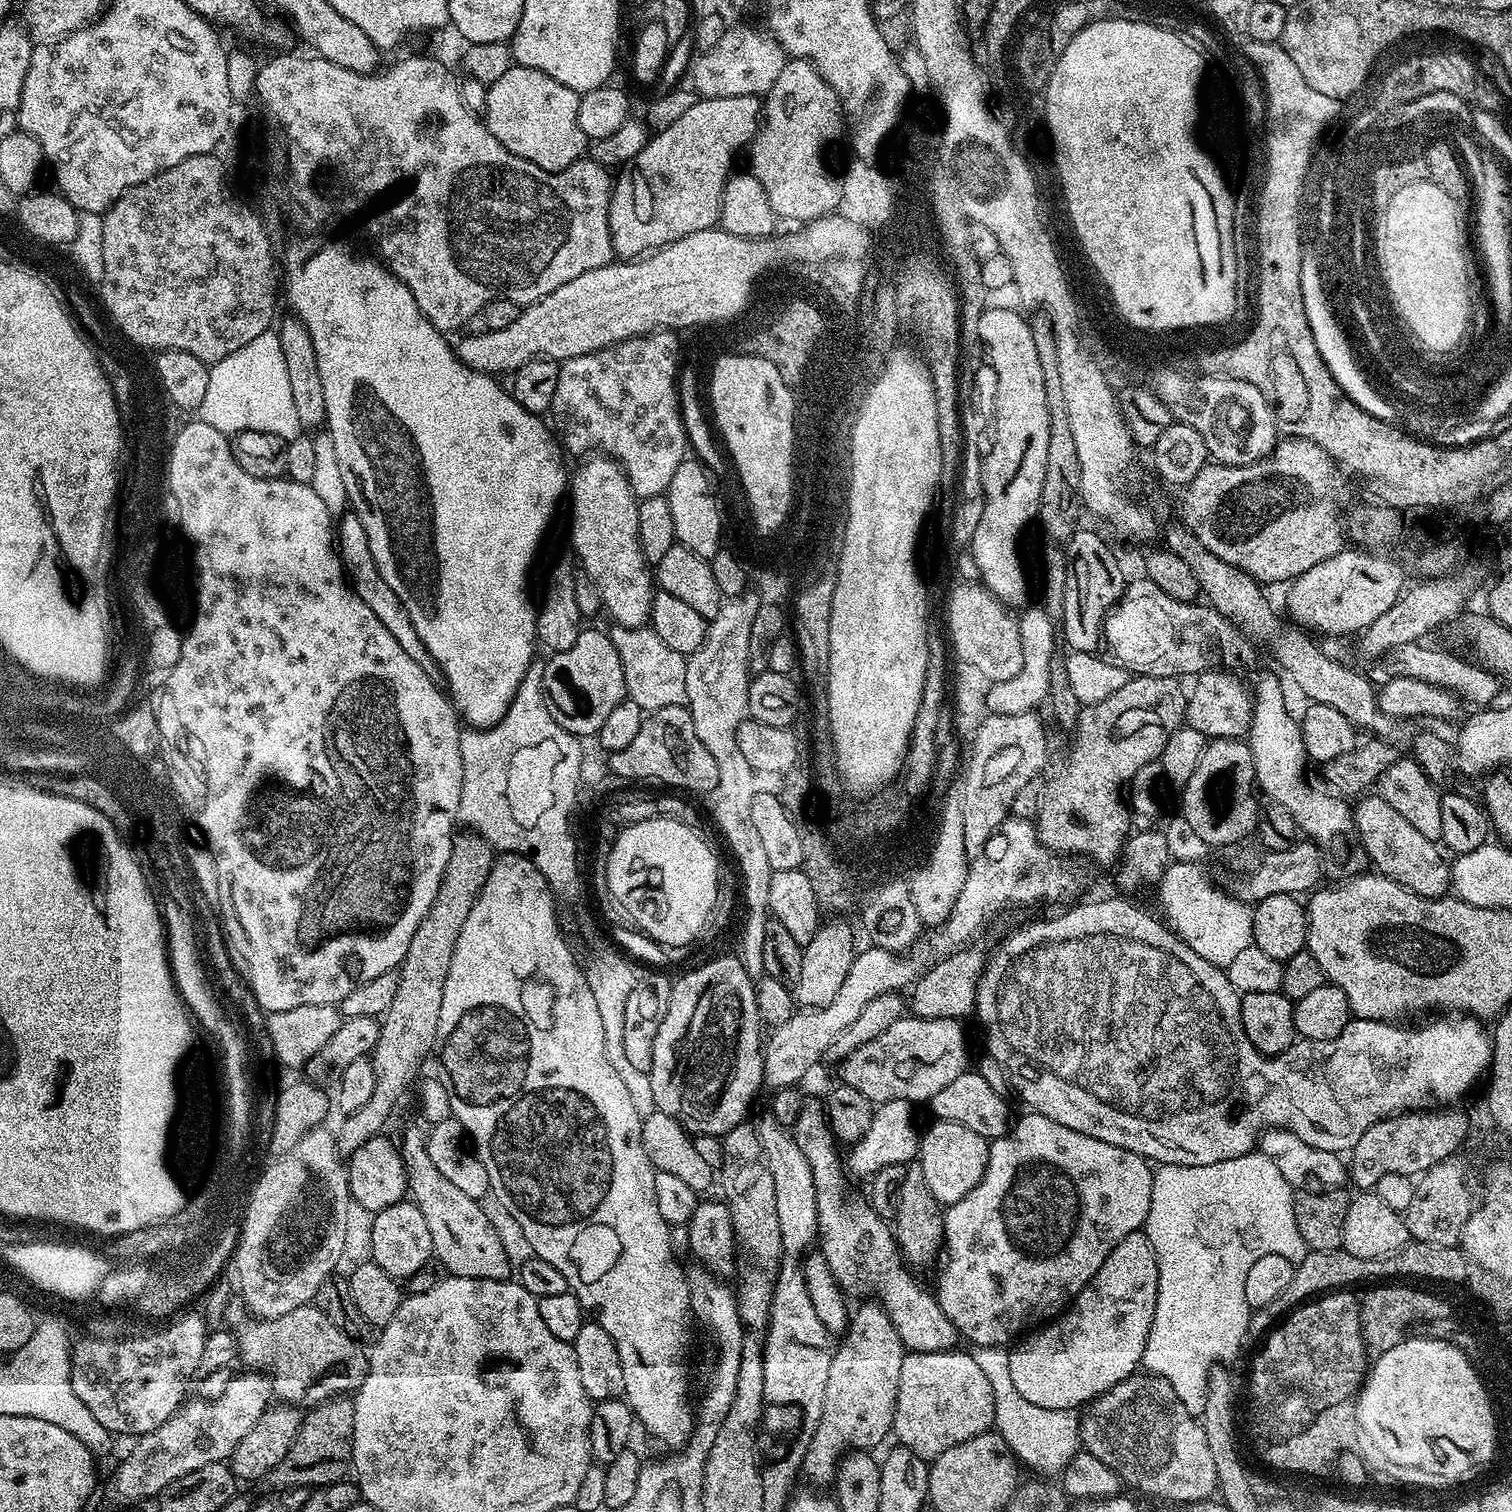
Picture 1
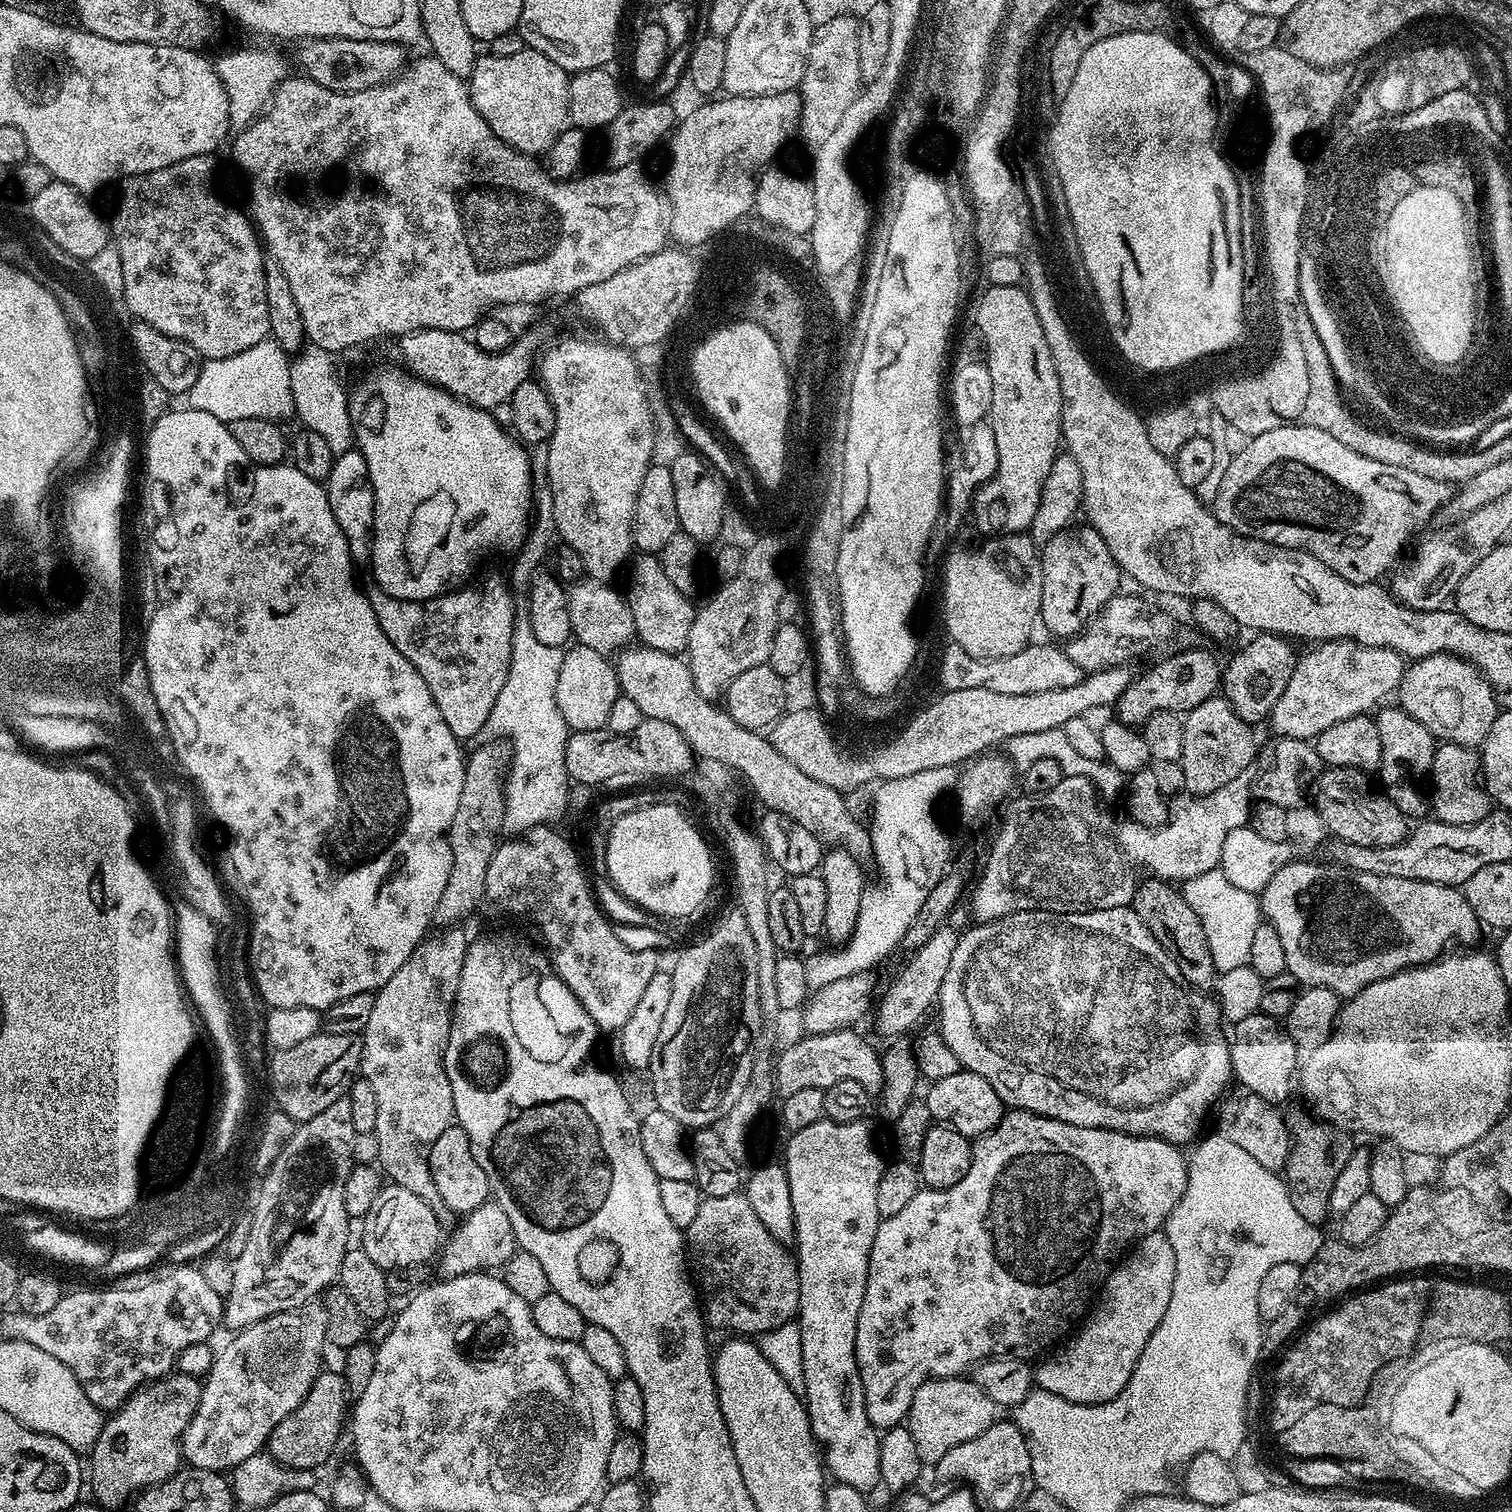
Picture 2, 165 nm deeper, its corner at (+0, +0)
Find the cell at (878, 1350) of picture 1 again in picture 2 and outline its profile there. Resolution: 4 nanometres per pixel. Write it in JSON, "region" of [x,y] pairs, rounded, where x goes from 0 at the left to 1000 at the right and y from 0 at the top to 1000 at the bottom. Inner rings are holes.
{"region":[[[665,735],[660,745],[657,745],[657,747],[651,751],[645,752],[642,757],[642,774],[639,774],[636,782],[631,782],[631,784],[628,786],[609,785],[608,788],[604,790],[604,794],[595,802],[584,805],[581,811],[581,816],[578,816],[573,856],[570,858],[570,866],[567,866],[566,900],[570,911],[570,919],[573,922],[573,935],[580,946],[597,942],[601,938],[602,927],[604,927],[607,917],[615,912],[625,913],[626,910],[635,910],[640,908],[644,903],[655,899],[656,897],[687,897],[691,893],[703,887],[710,880],[709,875],[712,872],[714,874],[720,867],[726,853],[741,831],[751,821],[758,816],[768,814],[772,809],[772,804],[776,798],[779,798],[786,781],[784,763],[778,757],[767,754],[765,751],[748,751],[737,747],[708,745],[705,742],[700,742],[697,739],[692,739],[683,735]]]}

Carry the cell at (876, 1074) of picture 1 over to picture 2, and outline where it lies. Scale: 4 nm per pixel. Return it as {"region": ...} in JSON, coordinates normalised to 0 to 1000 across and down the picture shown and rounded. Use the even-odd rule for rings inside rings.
{"region":[[[558,680],[554,683],[544,683],[540,685],[532,685],[532,688],[527,690],[524,690],[522,693],[515,694],[516,699],[512,701],[512,722],[514,726],[518,726],[525,724],[528,721],[534,721],[535,718],[539,720],[548,720],[552,718],[552,716],[562,714],[567,716],[575,724],[581,723],[583,719],[583,710],[582,708],[582,698],[577,694],[577,690],[574,688],[571,688],[563,680]]]}

